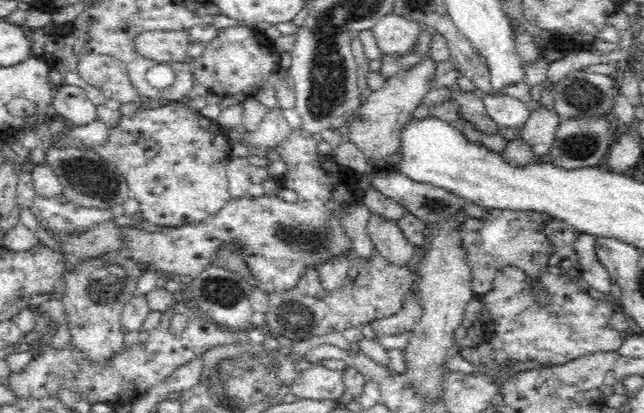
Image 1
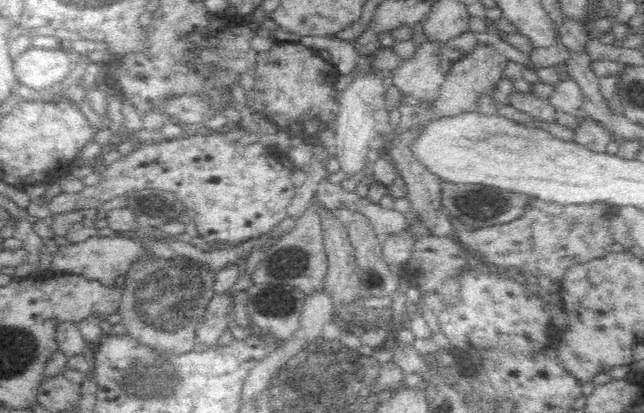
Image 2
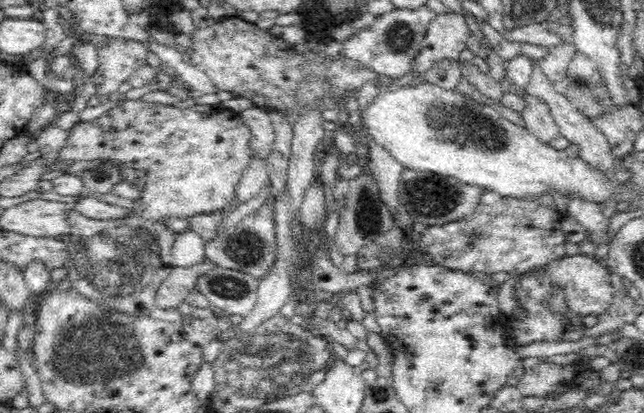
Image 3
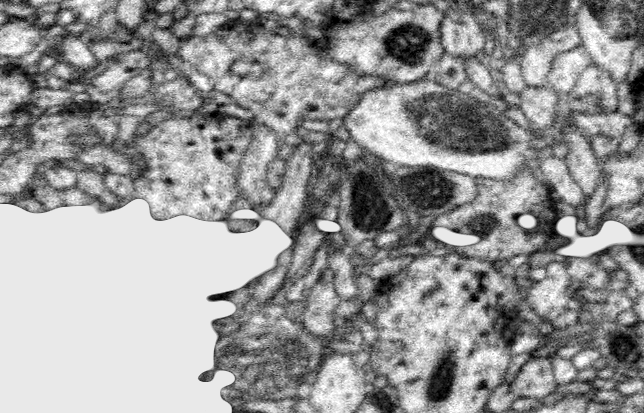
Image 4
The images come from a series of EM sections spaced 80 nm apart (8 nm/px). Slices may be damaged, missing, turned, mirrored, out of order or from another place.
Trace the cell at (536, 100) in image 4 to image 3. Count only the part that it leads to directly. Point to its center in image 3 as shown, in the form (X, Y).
(537, 118)

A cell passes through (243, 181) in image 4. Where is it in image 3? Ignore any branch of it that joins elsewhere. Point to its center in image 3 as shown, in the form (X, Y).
(258, 121)

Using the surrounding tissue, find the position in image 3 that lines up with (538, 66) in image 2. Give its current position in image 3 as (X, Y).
(489, 46)

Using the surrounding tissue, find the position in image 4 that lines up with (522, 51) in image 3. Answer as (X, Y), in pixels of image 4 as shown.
(532, 59)

